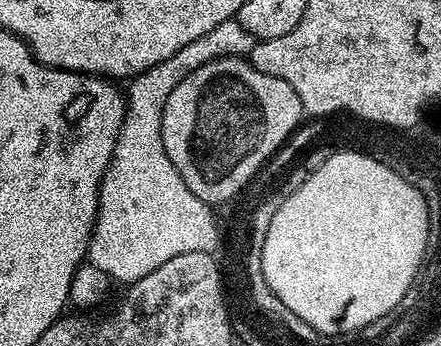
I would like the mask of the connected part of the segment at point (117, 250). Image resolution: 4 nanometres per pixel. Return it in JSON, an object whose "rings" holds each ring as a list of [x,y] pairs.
{"rings":[[[230,20],[211,28],[207,36],[191,40],[191,44],[179,48],[175,56],[159,60],[159,64],[147,68],[128,83],[125,119],[101,181],[97,223],[87,255],[91,265],[105,272],[114,283],[132,284],[181,252],[207,246],[207,236],[195,236],[195,228],[191,230],[189,226],[185,230],[185,226],[179,224],[179,190],[187,188],[182,186],[182,176],[175,164],[171,164],[167,148],[163,148],[163,108],[167,108],[167,96],[171,96],[191,72],[216,58],[248,56],[254,41],[251,32]]]}

